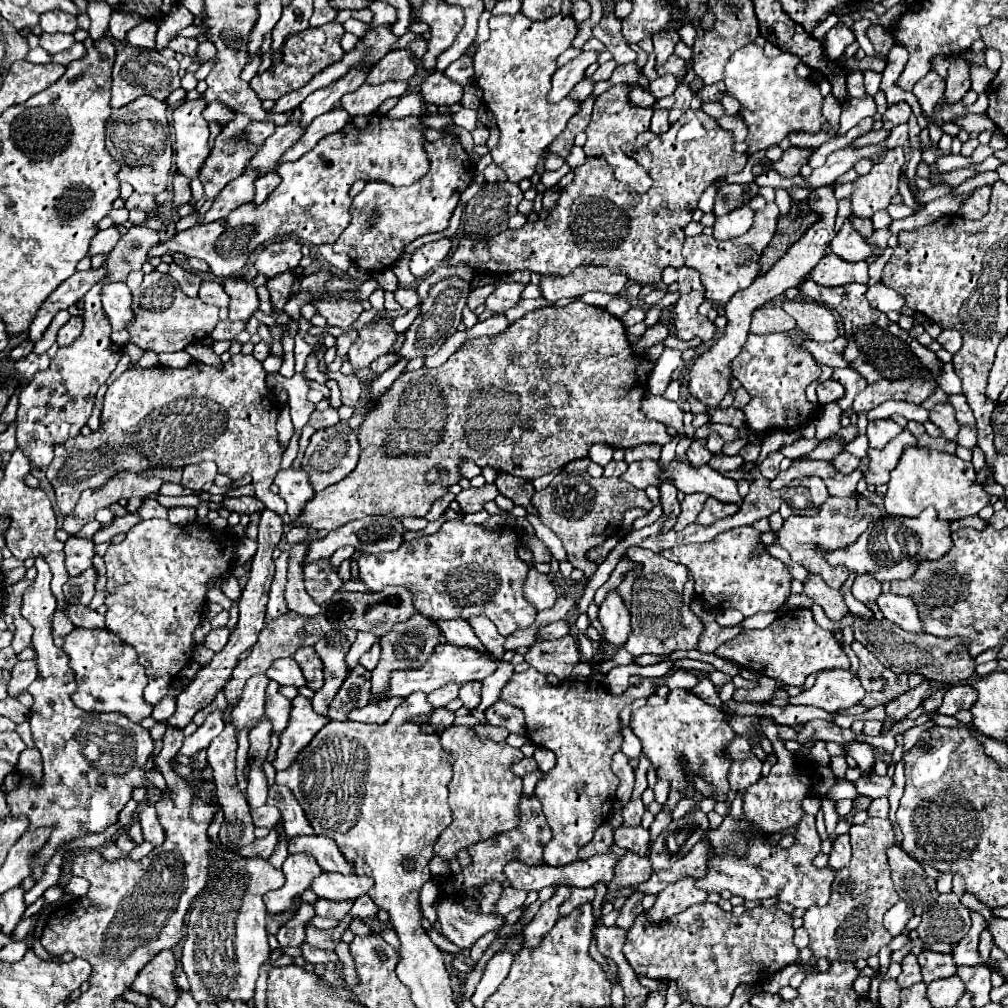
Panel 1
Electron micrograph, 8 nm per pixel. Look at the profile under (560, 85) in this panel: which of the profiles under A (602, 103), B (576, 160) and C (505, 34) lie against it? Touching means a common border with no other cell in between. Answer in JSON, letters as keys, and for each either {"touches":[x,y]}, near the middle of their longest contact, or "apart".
{"A":"apart","B":"apart","C":{"touches":[551,88]}}

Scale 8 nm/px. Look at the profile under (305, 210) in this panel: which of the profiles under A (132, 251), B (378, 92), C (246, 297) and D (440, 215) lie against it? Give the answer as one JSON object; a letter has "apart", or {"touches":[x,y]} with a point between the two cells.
{"A":{"touches":[149,250]},"B":{"touches":[362,115]},"C":{"touches":[232,277]},"D":{"touches":[413,182]}}

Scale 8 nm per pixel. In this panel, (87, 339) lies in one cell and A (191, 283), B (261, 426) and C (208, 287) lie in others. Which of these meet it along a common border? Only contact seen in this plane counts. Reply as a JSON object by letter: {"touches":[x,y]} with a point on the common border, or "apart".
{"A":"apart","B":{"touches":[60,445]},"C":"apart"}

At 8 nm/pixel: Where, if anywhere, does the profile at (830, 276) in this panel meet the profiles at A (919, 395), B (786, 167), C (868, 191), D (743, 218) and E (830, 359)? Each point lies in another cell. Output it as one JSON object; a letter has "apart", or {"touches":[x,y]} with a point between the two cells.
{"A":{"touches":[837,286]},"B":"apart","C":"apart","D":"apart","E":"apart"}

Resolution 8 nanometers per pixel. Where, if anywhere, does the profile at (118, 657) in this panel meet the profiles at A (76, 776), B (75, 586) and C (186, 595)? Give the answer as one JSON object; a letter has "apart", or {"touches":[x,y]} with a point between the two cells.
{"A":{"touches":[76,691]},"B":"apart","C":{"touches":[137,661]}}

